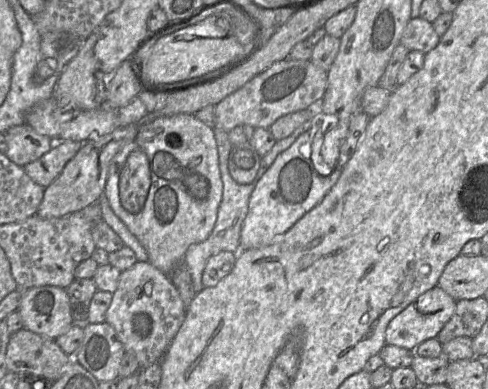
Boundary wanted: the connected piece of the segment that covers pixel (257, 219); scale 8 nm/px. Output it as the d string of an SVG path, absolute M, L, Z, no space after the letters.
M311 132L301 134L295 142L280 153L257 182L249 198L248 213L240 233L240 250L260 248L271 243L277 236L289 230L304 214L314 208L340 177L342 168L336 167L327 176L318 174L310 160Z

